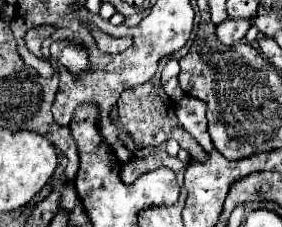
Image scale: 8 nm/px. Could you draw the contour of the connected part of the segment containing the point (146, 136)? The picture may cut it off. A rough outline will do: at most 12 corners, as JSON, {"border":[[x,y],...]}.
{"border":[[160,74],[118,100],[120,126],[136,144],[174,138],[194,160],[206,152],[174,114]]}

